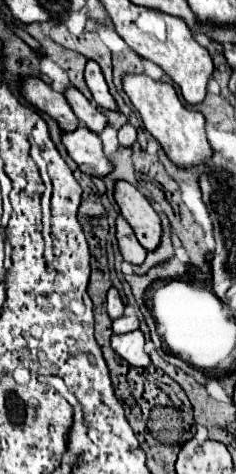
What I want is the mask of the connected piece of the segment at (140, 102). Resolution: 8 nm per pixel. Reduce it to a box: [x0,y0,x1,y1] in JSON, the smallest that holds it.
[122,75,212,167]

